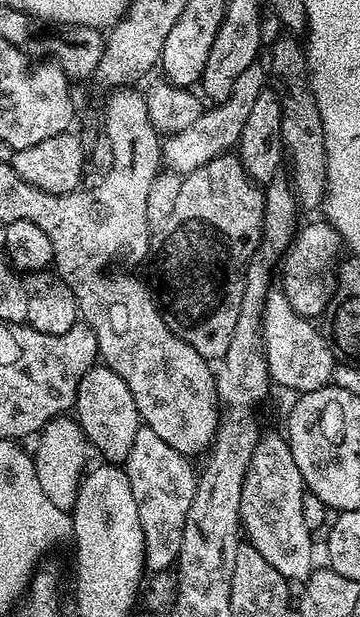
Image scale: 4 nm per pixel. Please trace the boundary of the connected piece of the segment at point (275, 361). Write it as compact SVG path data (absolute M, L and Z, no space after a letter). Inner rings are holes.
M272 290L266 296L266 313L262 316L262 340L266 343L266 361L270 379L282 388L291 388L294 394L319 391L333 381L336 357L325 335L309 319L298 316L281 290Z

